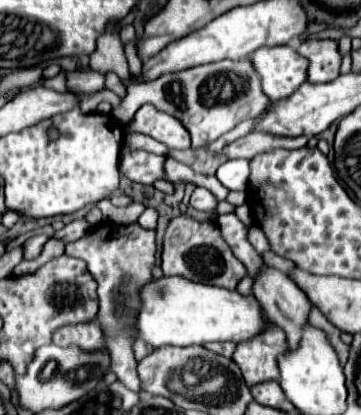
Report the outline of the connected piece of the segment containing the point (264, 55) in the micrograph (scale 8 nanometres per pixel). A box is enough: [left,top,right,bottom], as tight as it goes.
[249,45,307,99]

